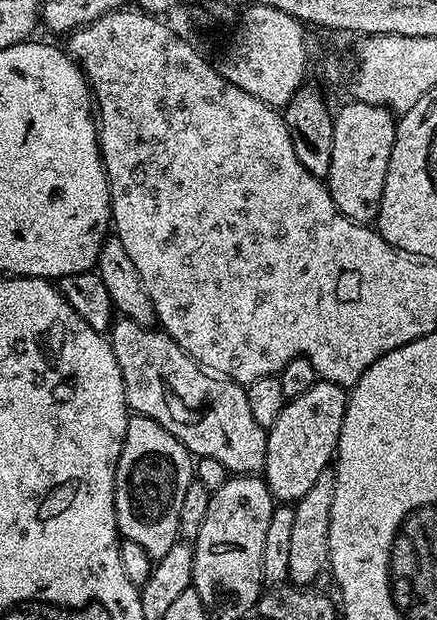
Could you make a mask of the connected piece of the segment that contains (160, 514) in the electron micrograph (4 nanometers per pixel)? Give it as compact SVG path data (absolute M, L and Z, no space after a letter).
M132 415L115 475L115 517L123 540L137 542L153 558L165 555L179 540L181 501L193 479L193 457L184 444L153 418Z

